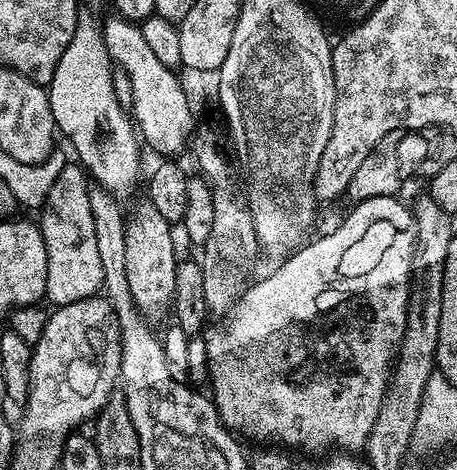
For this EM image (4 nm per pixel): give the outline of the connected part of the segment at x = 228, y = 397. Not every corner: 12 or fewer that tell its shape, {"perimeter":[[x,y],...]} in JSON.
{"perimeter":[[354,204],[252,282],[219,339],[228,428],[362,448],[418,229]]}

